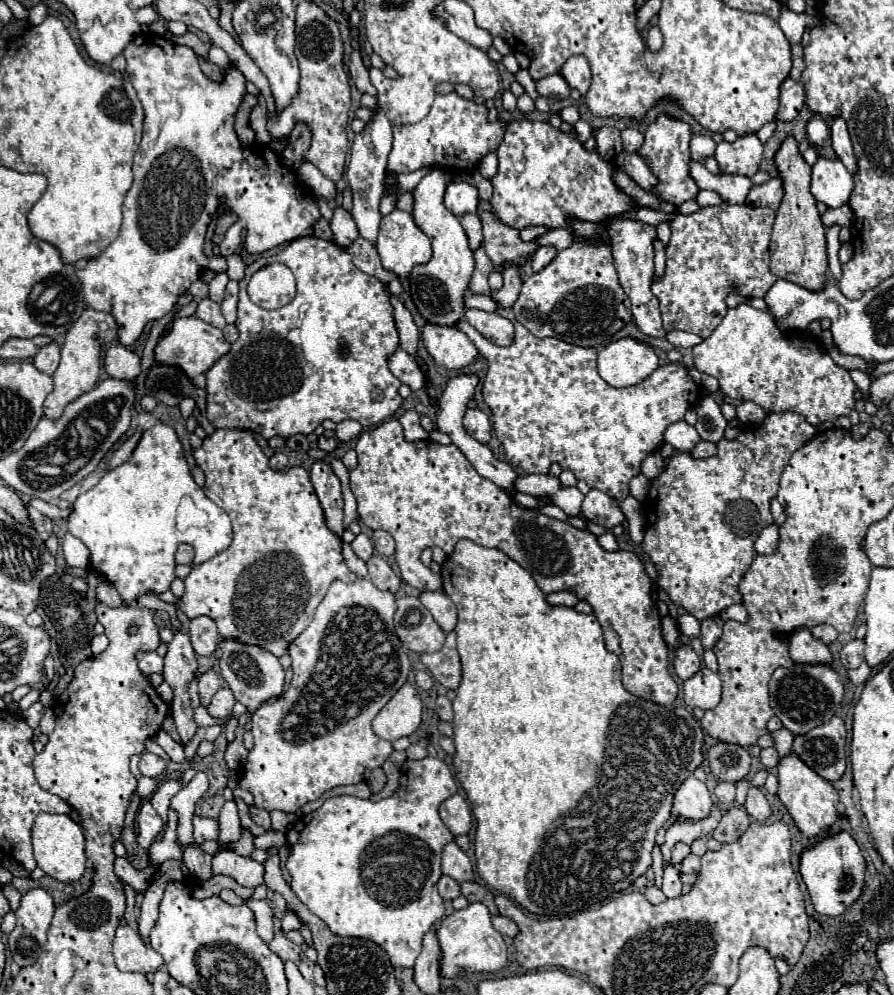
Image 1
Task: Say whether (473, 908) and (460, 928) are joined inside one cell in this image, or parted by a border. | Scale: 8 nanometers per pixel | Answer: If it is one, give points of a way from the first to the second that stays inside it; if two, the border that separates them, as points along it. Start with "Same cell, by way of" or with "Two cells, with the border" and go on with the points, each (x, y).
Same cell, by way of (465, 928)

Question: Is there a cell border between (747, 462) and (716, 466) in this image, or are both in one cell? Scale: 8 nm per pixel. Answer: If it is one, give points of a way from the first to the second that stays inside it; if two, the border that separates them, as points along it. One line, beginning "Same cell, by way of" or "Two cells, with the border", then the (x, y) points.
Same cell, by way of (731, 465)

